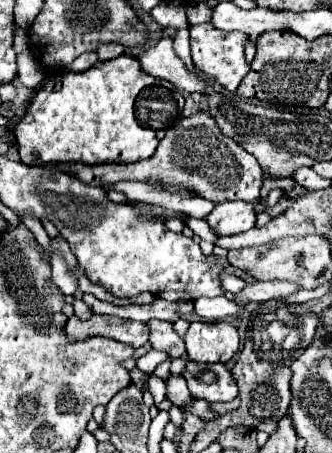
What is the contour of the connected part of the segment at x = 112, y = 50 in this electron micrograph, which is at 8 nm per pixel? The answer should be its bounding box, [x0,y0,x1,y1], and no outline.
[97,43,125,61]

